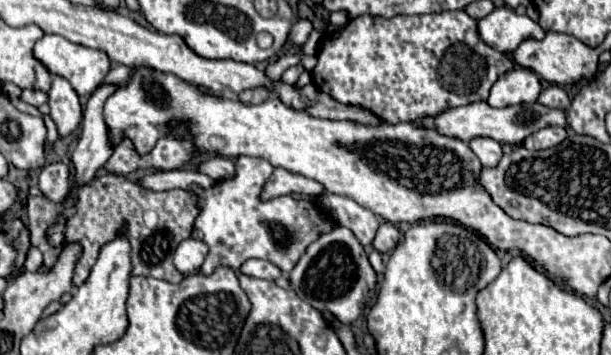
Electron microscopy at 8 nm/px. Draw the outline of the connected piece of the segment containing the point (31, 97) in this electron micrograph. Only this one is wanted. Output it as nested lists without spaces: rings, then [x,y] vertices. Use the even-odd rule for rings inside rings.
[[[23,90],[21,100],[31,104],[31,106],[41,106],[41,104],[47,102],[47,92],[41,92],[41,90]]]

